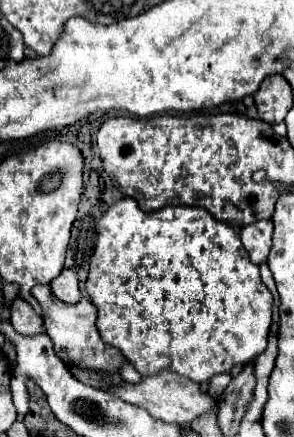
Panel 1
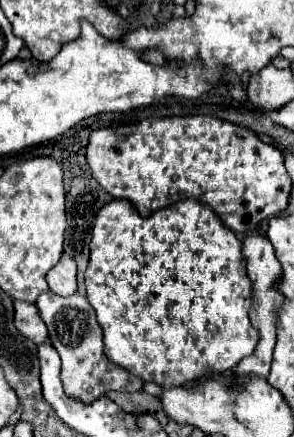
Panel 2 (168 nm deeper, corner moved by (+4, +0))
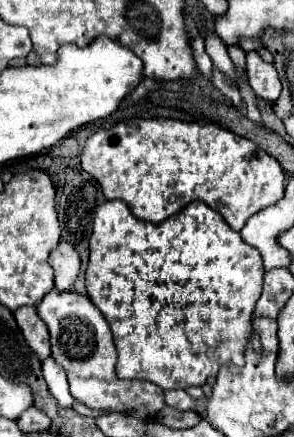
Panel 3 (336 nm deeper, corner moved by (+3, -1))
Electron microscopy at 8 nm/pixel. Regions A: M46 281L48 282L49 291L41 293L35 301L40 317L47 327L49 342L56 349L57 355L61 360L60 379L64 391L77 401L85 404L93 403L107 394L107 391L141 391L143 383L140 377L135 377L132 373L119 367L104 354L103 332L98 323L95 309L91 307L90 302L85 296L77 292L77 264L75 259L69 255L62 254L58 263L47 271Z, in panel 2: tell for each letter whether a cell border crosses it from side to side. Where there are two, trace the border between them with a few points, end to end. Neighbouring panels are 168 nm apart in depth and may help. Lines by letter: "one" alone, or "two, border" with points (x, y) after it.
A: two, border (49, 291), (51, 290), (64, 296), (76, 292)

